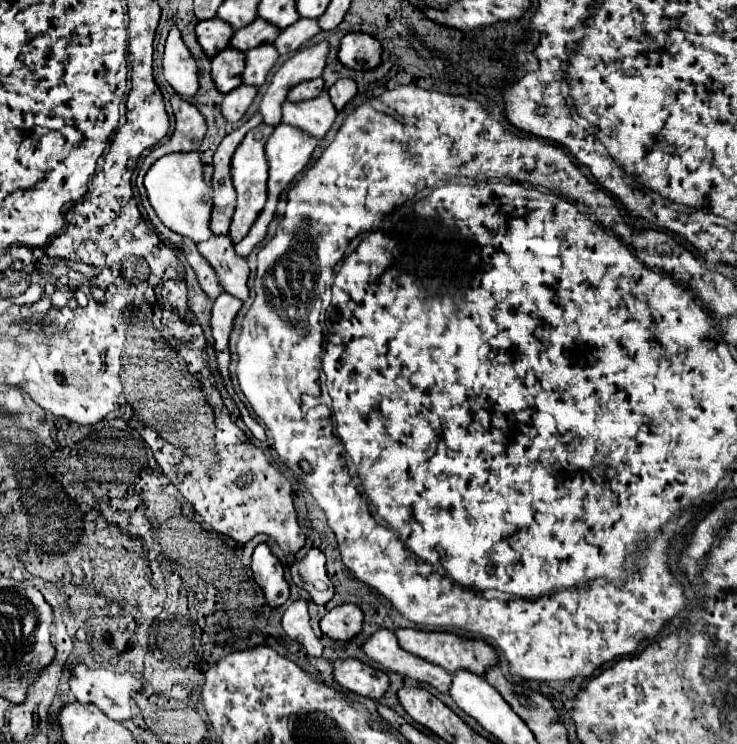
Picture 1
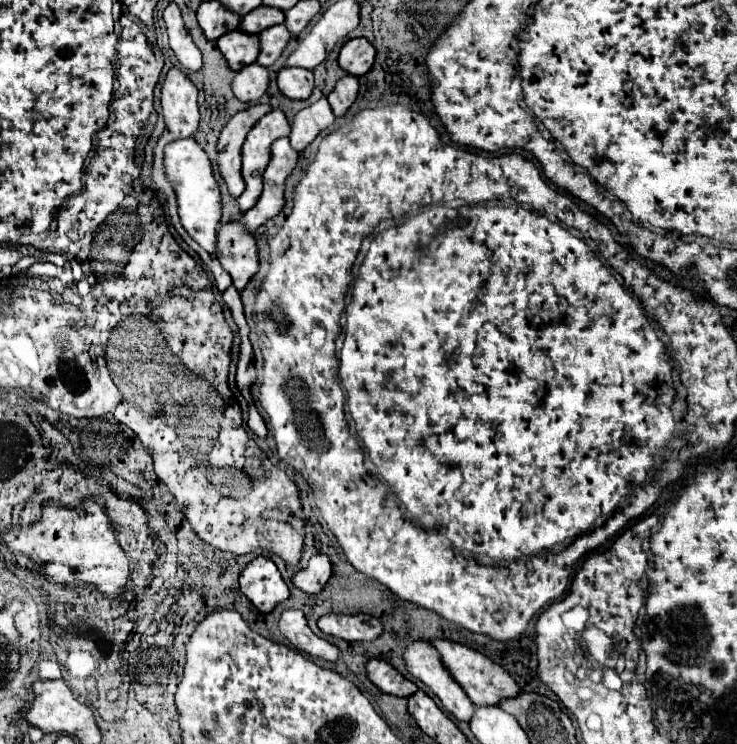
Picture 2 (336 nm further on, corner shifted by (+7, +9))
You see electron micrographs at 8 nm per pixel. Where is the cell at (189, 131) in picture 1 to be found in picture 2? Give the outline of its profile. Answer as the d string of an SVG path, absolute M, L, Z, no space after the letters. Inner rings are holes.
M171 68L165 76L163 82L163 90L161 90L161 106L163 106L163 118L165 118L165 132L159 138L157 146L155 146L155 160L153 160L153 180L165 184L165 188L169 186L169 182L165 180L165 172L163 172L163 148L179 138L191 138L197 128L199 128L199 106L197 106L197 86L193 86L193 82L187 78L185 72L181 72L179 68Z

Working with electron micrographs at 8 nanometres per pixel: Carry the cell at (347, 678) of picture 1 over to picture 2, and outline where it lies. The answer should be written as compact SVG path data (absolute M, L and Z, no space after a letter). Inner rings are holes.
M371 658L367 662L367 676L385 694L409 698L411 694L417 692L417 686L411 680L403 678L389 662L379 658Z

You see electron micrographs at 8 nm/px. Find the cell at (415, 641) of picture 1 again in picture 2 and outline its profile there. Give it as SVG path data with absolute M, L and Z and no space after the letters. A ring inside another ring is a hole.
M433 640L431 644L441 652L443 664L451 672L451 676L461 684L461 688L467 692L467 696L473 700L473 704L477 704L477 706L497 706L501 700L519 696L521 688L515 684L515 680L499 664L491 662L485 654L471 650L463 644L451 642L451 640Z

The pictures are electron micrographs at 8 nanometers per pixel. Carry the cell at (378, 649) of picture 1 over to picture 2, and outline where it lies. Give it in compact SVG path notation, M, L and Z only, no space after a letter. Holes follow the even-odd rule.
M425 640L411 642L405 648L407 670L421 680L441 702L443 706L461 722L469 722L473 716L473 702L465 696L465 690L449 676L445 664L441 664L441 654L433 644Z

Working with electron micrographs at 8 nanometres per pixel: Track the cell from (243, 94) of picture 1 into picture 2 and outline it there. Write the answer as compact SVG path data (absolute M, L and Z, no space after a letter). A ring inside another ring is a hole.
M249 64L235 74L233 92L241 102L257 102L269 86L269 72L261 64Z

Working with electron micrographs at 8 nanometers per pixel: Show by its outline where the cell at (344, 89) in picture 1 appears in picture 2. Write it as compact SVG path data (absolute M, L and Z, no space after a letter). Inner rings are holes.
M345 76L337 82L335 90L327 96L335 116L345 116L345 112L357 98L357 90L359 90L359 82L355 76Z

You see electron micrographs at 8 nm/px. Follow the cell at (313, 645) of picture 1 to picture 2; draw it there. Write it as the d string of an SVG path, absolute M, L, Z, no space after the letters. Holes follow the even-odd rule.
M285 610L279 618L279 630L299 652L329 662L335 662L339 658L339 648L313 634L301 610Z

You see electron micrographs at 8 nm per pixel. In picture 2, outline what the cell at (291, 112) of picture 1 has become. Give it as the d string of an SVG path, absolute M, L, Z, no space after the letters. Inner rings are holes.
M321 98L319 102L311 104L309 108L303 108L301 112L297 112L295 120L293 120L293 130L291 130L291 146L297 152L303 152L321 130L329 128L331 124L335 124L335 114L331 112L331 106L327 102L327 98Z

